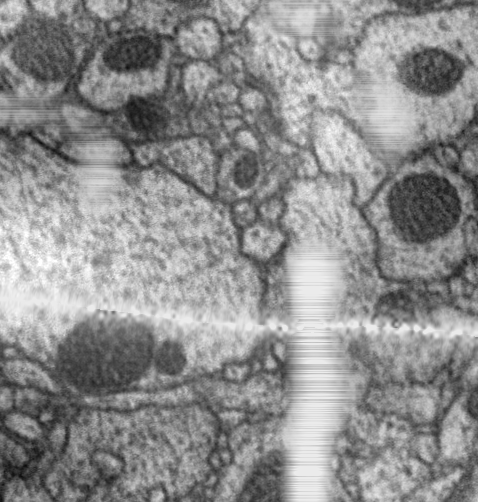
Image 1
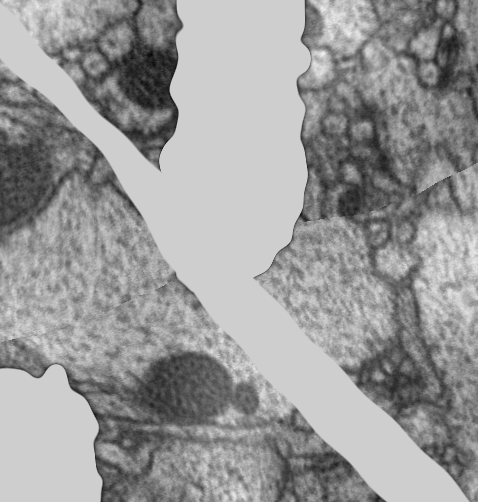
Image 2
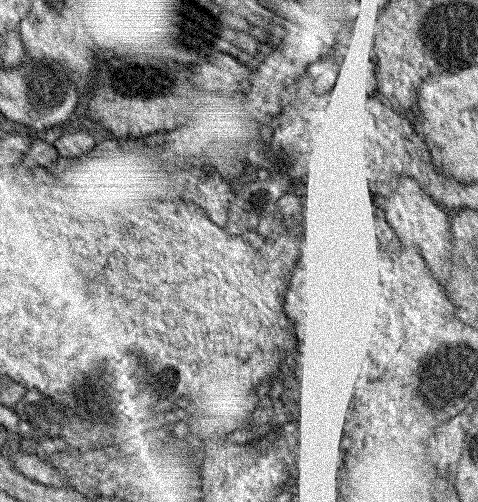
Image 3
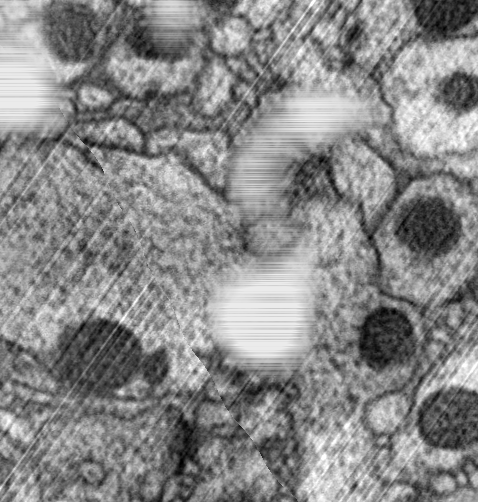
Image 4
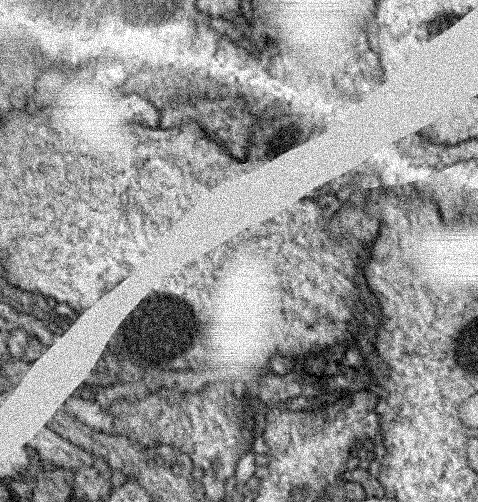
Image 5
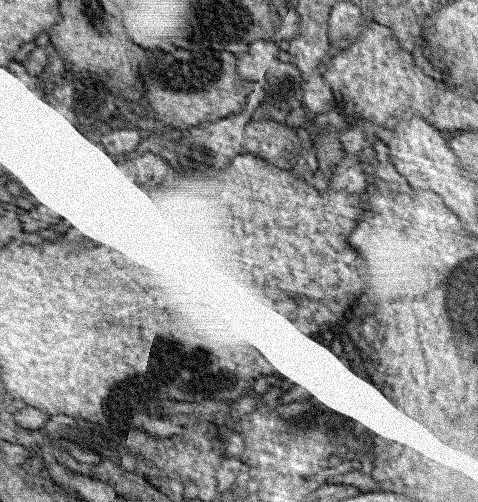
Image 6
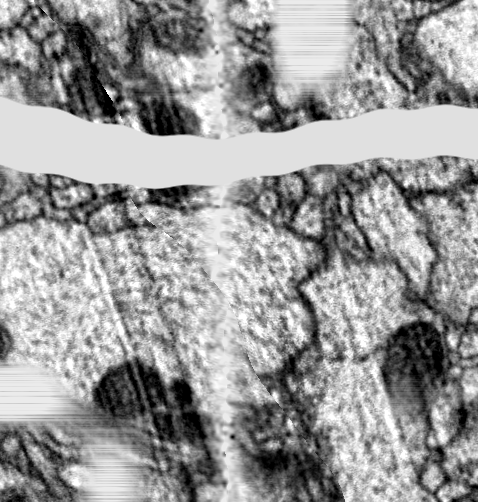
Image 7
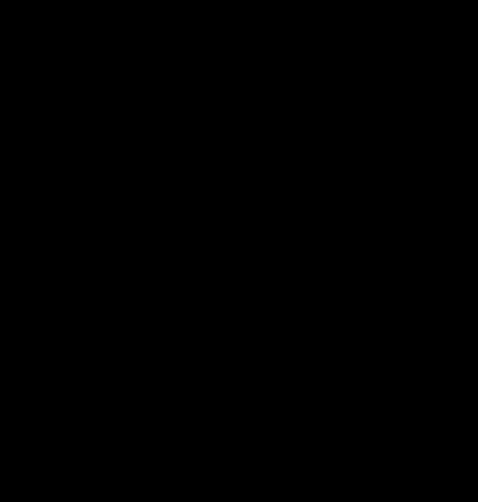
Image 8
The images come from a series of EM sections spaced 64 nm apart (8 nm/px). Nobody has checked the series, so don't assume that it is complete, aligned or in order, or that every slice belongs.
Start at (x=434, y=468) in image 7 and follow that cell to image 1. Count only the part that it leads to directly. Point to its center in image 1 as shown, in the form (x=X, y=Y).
(x=425, y=446)

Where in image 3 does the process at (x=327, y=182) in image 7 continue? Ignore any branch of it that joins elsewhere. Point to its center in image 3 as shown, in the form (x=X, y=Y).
(x=287, y=207)

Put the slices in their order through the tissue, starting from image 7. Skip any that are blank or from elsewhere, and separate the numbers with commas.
7, 6, 3, 5, 4, 2, 1

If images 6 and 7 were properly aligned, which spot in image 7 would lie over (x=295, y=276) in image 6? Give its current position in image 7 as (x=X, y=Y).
(x=241, y=308)

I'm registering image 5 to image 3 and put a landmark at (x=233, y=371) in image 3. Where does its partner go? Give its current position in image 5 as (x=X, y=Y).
(x=294, y=332)

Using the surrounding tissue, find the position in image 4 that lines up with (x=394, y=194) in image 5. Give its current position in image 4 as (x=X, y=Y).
(x=320, y=201)

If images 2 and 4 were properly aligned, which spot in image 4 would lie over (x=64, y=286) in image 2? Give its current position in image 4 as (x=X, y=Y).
(x=22, y=224)

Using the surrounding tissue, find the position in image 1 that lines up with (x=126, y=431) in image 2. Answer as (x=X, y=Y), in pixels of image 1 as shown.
(x=44, y=405)

